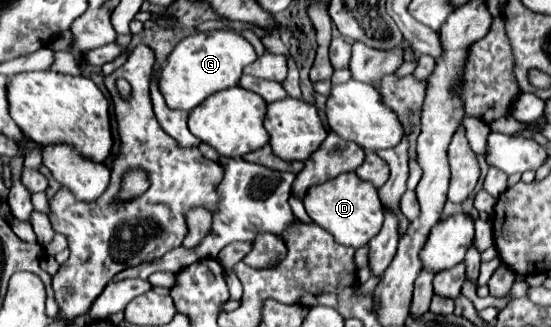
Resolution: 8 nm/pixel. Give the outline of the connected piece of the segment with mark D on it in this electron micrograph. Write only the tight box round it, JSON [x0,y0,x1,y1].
[304,172,384,250]

